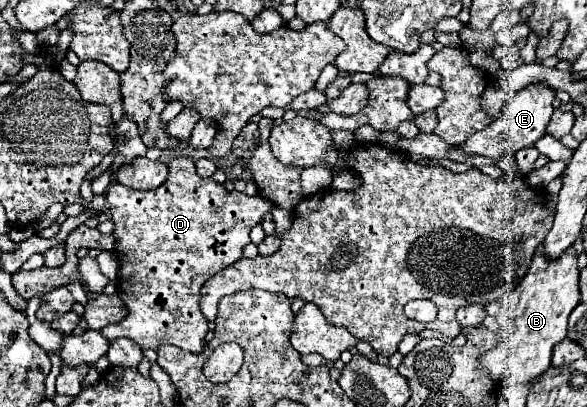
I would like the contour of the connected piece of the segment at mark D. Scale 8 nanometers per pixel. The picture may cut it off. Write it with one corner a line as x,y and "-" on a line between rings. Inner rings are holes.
176,157
170,161
168,179
166,183
162,183
162,187
154,191
134,191
112,181
104,197
114,221
114,255
120,261
118,297
124,303
128,315
118,323
108,323
100,329
100,333
108,341
128,337
142,349
158,349
160,345
168,343
192,353
200,353
204,349
204,337
208,333
208,321
198,311
200,287
210,275
242,257
242,249
250,243
248,231
254,225
262,223
264,215
274,209
274,203
266,201
262,195
250,197
246,193
226,191
224,185
216,183
212,177
200,177
196,173
194,161
184,157

